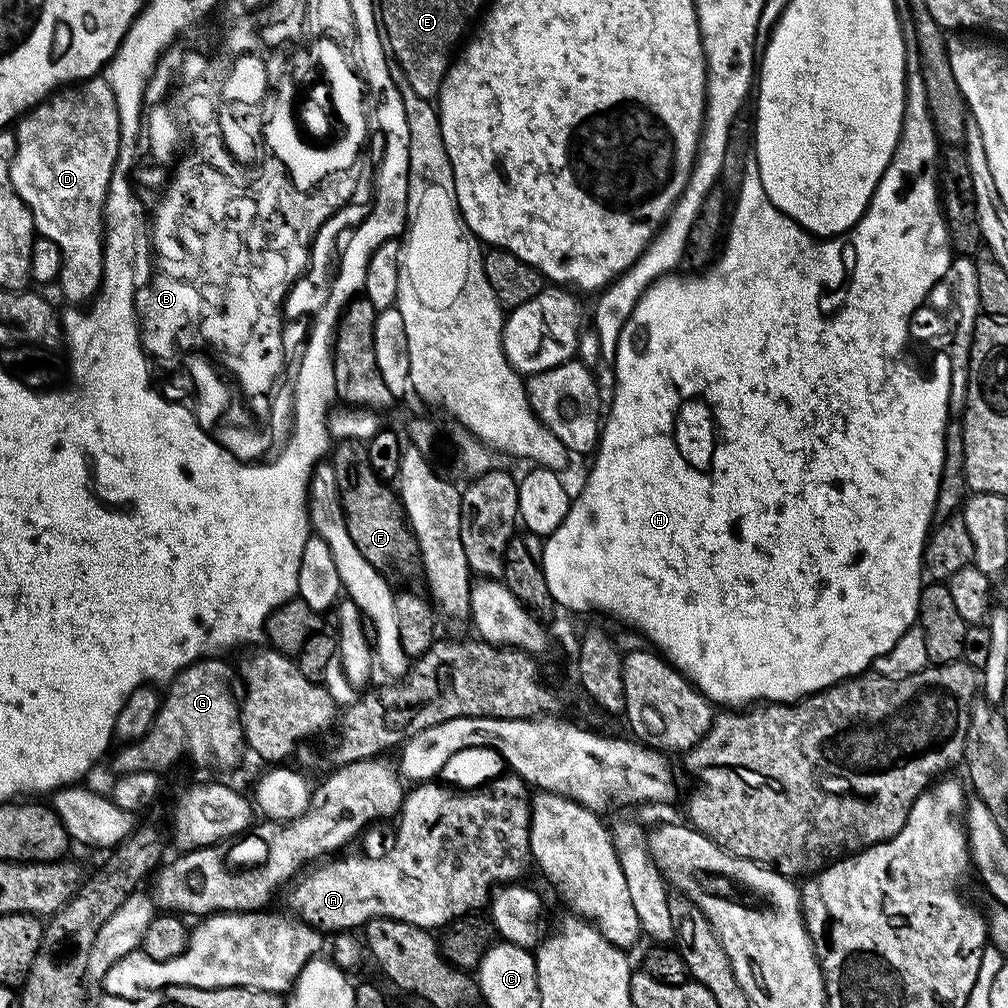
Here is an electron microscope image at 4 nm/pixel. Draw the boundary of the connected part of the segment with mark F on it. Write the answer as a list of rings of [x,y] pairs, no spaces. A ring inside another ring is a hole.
[[[341,440],[331,449],[330,463],[334,470],[334,482],[338,482],[340,508],[344,511],[344,521],[358,546],[362,558],[370,562],[378,571],[392,574],[392,571],[414,552],[414,537],[404,515],[404,506],[399,495],[392,492],[389,485],[370,466],[368,449],[358,440]]]

